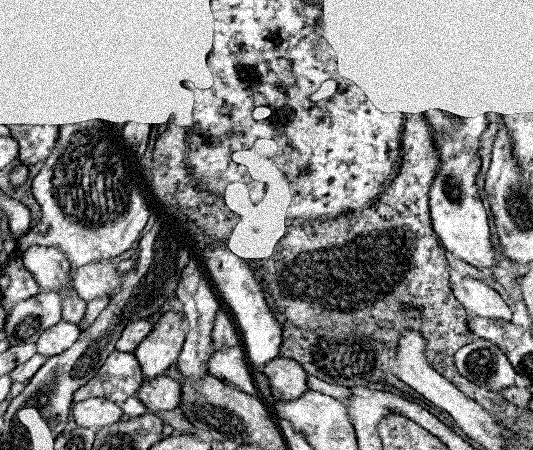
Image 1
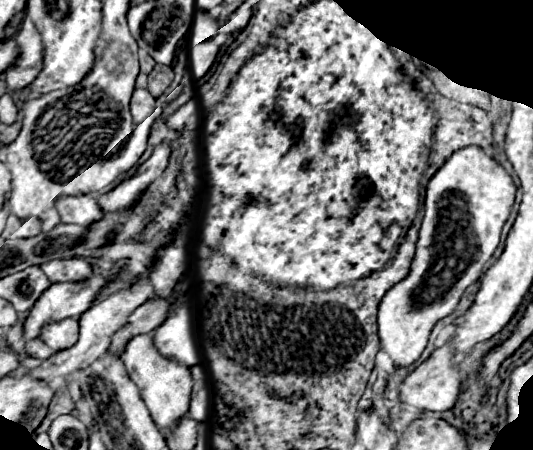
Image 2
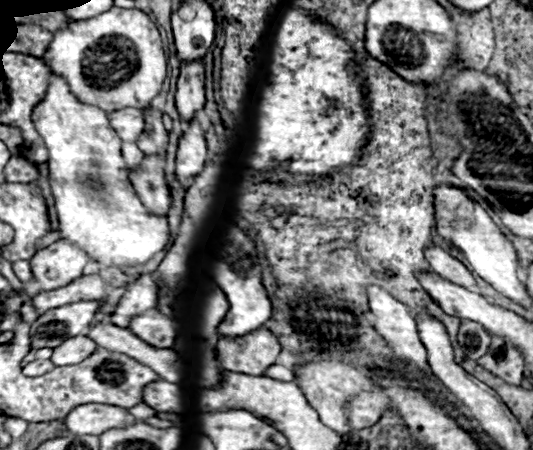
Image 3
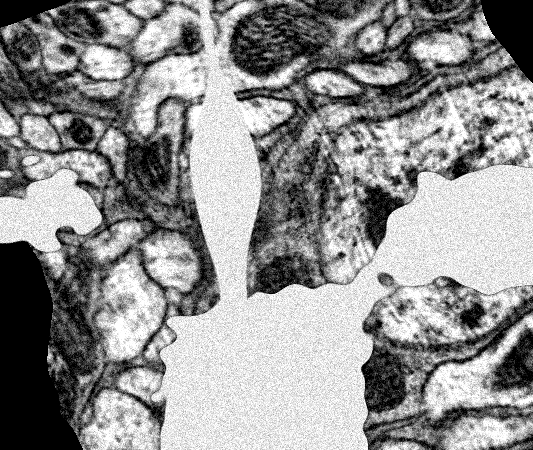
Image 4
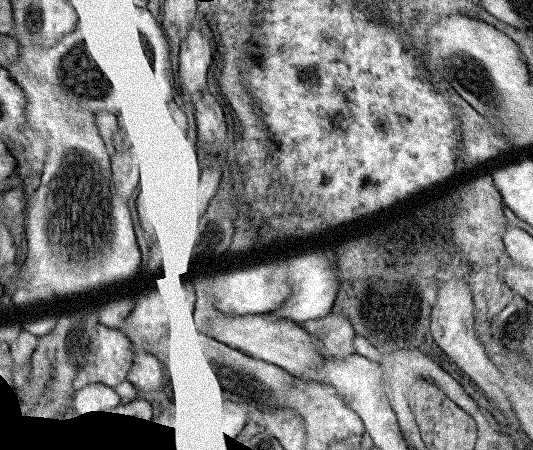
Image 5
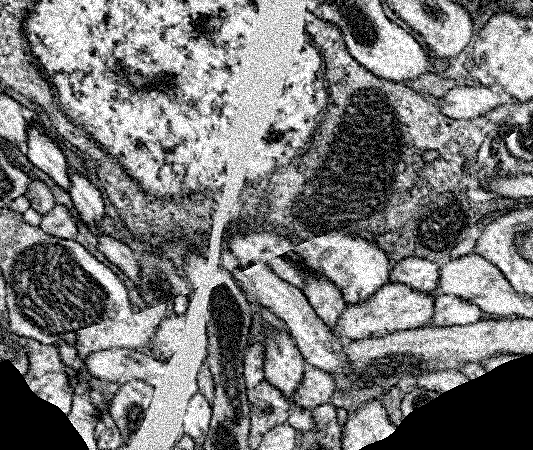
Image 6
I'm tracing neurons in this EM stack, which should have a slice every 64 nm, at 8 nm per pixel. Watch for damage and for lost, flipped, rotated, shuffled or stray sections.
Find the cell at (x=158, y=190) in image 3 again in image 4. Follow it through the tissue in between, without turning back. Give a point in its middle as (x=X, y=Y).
(x=370, y=42)

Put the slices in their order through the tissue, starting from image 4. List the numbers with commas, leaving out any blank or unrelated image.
4, 2, 6, 1, 5, 3

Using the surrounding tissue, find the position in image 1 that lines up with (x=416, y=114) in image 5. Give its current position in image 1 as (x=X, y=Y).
(x=359, y=106)

